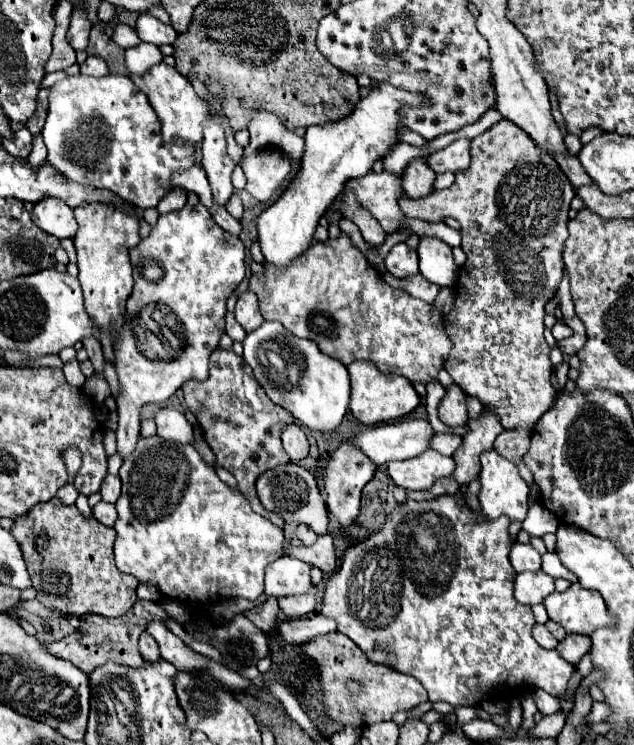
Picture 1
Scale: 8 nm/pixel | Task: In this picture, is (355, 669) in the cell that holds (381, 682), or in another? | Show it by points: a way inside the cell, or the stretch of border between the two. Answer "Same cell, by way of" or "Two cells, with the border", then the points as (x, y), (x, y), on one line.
Same cell, by way of (369, 674)

